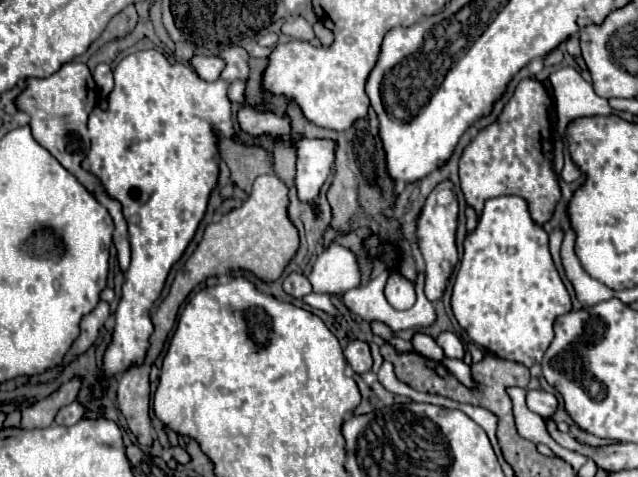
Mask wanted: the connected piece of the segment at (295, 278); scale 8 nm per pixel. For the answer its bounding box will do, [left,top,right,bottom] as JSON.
[282,274,312,300]

